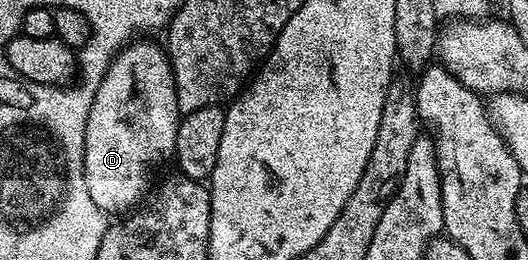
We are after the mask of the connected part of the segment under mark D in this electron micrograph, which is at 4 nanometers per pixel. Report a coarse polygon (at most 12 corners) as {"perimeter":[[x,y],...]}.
{"perimeter":[[159,43],[115,56],[88,112],[84,180],[110,216],[174,153],[174,73]]}

